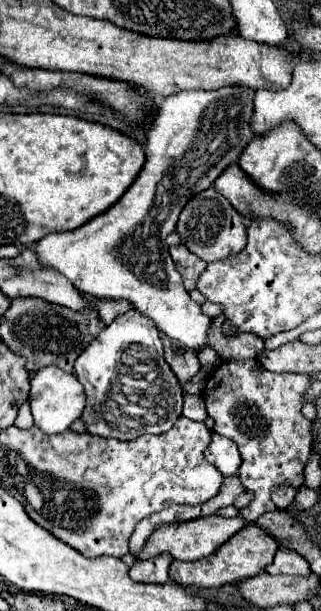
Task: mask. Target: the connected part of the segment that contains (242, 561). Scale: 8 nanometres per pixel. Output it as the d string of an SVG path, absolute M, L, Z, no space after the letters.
M248 524L240 532L236 532L228 542L224 542L214 554L210 554L202 560L196 560L196 562L174 560L170 566L170 580L174 580L176 584L182 584L182 586L220 588L220 586L234 584L234 582L240 582L244 578L252 578L252 576L264 572L266 566L272 564L276 550L278 550L278 544L268 532L264 532L256 524Z

